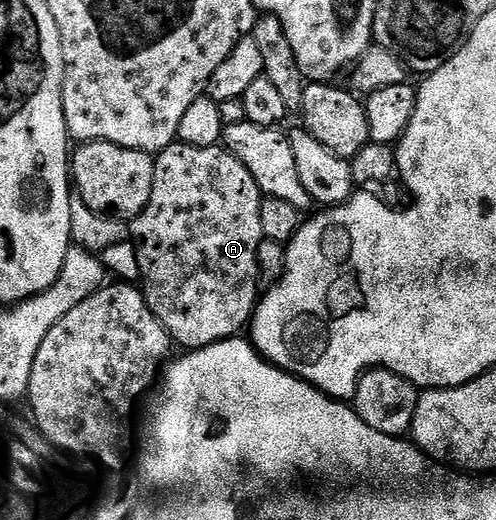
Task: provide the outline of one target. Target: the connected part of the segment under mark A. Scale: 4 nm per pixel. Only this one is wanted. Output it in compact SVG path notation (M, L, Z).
M175 142L157 153L152 198L141 214L129 221L128 232L139 259L140 291L148 310L182 350L207 348L237 337L238 331L251 323L260 299L258 251L264 239L260 226L263 199L248 166L225 147L197 148Z

